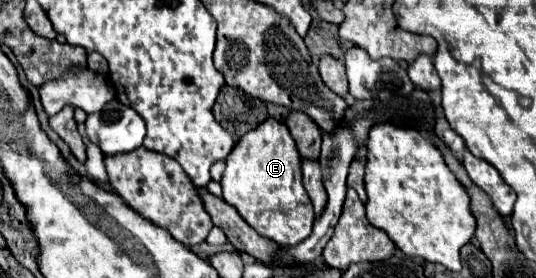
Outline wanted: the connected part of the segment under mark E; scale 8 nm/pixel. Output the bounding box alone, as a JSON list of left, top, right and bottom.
[222,117,314,247]

